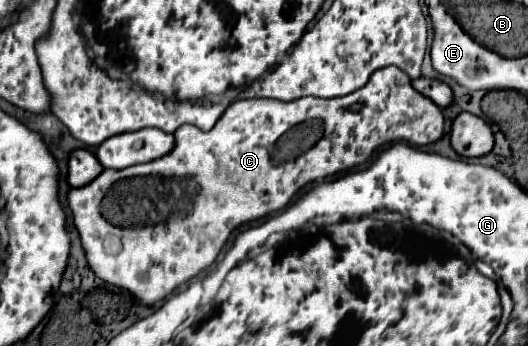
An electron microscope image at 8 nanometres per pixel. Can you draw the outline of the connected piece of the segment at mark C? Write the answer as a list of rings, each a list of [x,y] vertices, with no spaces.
[[[389,66],[389,68],[381,68],[381,70],[373,72],[373,78],[369,78],[369,82],[361,90],[357,90],[353,94],[347,94],[347,96],[341,96],[341,98],[323,100],[323,98],[305,96],[305,98],[299,98],[297,102],[279,102],[279,100],[273,100],[273,98],[255,98],[255,100],[249,100],[249,102],[233,102],[233,106],[229,106],[229,110],[225,110],[225,114],[217,120],[217,124],[209,132],[197,130],[197,126],[181,126],[181,130],[177,130],[177,134],[175,134],[175,148],[169,154],[165,154],[163,158],[153,160],[149,164],[137,164],[137,166],[129,166],[125,170],[103,170],[87,186],[69,190],[67,202],[71,206],[73,226],[79,232],[83,252],[85,252],[87,264],[93,270],[93,274],[99,280],[103,280],[105,284],[111,284],[111,286],[117,286],[121,290],[131,292],[145,306],[153,306],[155,302],[167,298],[177,286],[181,286],[183,282],[189,282],[199,272],[209,268],[215,262],[215,258],[219,256],[221,248],[225,246],[225,242],[229,240],[229,236],[233,234],[235,228],[246,222],[259,220],[259,218],[263,218],[267,214],[273,214],[277,210],[283,210],[285,206],[289,205],[295,194],[303,186],[307,186],[309,182],[323,180],[327,176],[335,176],[335,174],[341,174],[341,172],[349,172],[351,168],[365,164],[373,156],[373,152],[377,148],[385,146],[385,144],[393,144],[393,142],[407,142],[407,144],[413,144],[413,146],[433,144],[443,136],[443,128],[445,128],[445,118],[443,118],[441,108],[433,100],[429,100],[423,94],[419,94],[417,90],[413,90],[411,78],[403,70],[397,70],[395,66]]]

